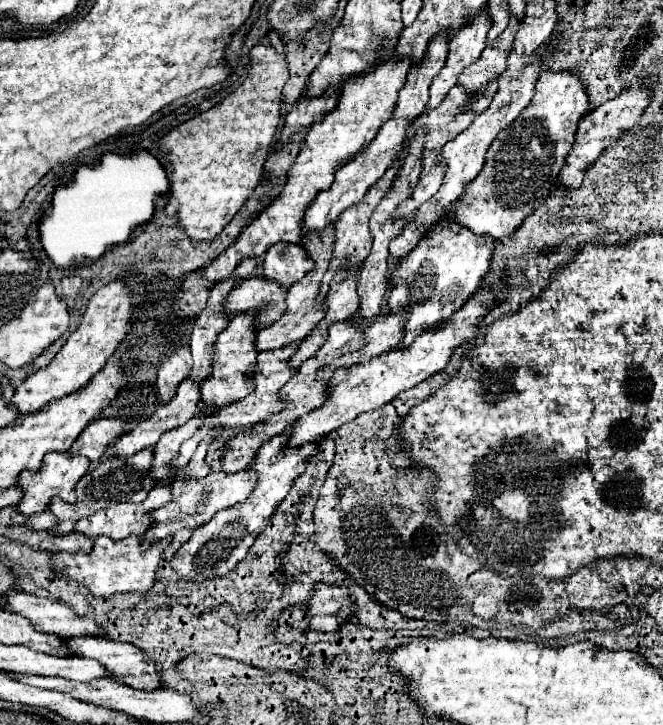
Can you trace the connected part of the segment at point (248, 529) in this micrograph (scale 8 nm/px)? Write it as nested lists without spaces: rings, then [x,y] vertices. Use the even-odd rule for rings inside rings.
[[[288,427],[288,431],[284,431],[284,435],[272,437],[258,451],[254,463],[250,465],[250,469],[258,477],[258,485],[250,493],[250,497],[242,503],[236,503],[234,507],[228,507],[226,511],[218,511],[216,517],[212,517],[206,525],[198,527],[196,533],[192,535],[192,539],[176,551],[176,555],[172,559],[172,567],[180,577],[190,577],[194,581],[200,581],[210,575],[224,575],[224,573],[232,571],[240,559],[246,557],[250,545],[262,533],[266,519],[274,515],[276,507],[288,495],[294,479],[304,473],[306,461],[318,451],[318,441],[304,443],[302,447],[296,447],[296,449],[288,447],[290,435],[292,435],[292,427]]]

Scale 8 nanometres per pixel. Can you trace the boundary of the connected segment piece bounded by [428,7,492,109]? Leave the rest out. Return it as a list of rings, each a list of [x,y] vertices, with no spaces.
[[[484,7],[478,15],[470,17],[460,31],[452,35],[446,65],[430,85],[428,109],[436,107],[440,99],[444,99],[444,95],[448,95],[448,91],[456,85],[456,77],[460,75],[460,71],[464,71],[464,67],[472,65],[482,55],[490,25],[492,25],[492,19],[488,19],[488,11]]]

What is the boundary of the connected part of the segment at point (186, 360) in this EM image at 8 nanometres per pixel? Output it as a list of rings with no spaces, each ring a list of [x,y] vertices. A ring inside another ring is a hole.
[[[180,347],[178,351],[174,351],[174,355],[168,355],[164,359],[164,363],[160,365],[160,371],[158,371],[158,381],[156,381],[156,389],[158,389],[160,397],[164,399],[164,403],[172,401],[178,385],[184,379],[188,379],[190,371],[192,371],[192,359],[190,359],[188,347]]]

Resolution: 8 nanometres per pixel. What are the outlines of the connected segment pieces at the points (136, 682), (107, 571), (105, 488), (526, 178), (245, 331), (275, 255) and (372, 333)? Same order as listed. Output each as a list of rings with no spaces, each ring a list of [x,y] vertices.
[[[74,637],[74,639],[66,639],[64,643],[76,657],[88,657],[88,659],[100,661],[116,677],[116,681],[124,685],[130,685],[134,689],[148,689],[148,691],[162,687],[162,681],[156,675],[156,661],[144,655],[144,651],[140,651],[132,643],[118,643],[106,637]]]
[[[130,535],[122,541],[114,541],[110,537],[96,537],[96,545],[92,553],[56,553],[52,559],[52,569],[58,575],[66,575],[70,579],[76,579],[78,583],[86,585],[94,597],[110,597],[114,593],[126,593],[126,591],[150,591],[156,583],[156,569],[164,555],[164,549],[172,537],[152,543],[150,549],[142,549],[142,537]]]
[[[152,449],[138,451],[136,455],[130,455],[130,459],[126,459],[126,457],[102,459],[94,469],[90,469],[78,481],[78,485],[76,485],[78,501],[76,503],[64,503],[62,499],[52,501],[48,511],[58,515],[58,525],[50,533],[56,533],[56,535],[64,533],[66,535],[66,533],[74,531],[74,523],[78,523],[82,517],[94,515],[98,509],[106,509],[116,501],[134,501],[134,503],[144,501],[148,497],[148,493],[158,485],[158,483],[152,483],[152,479],[148,479],[150,469],[152,469]]]
[[[540,71],[530,105],[506,133],[492,141],[484,169],[466,185],[464,195],[458,199],[456,213],[450,209],[448,217],[478,235],[488,233],[496,239],[512,235],[516,227],[520,227],[520,223],[546,201],[550,187],[572,149],[578,121],[588,115],[588,111],[588,93],[576,73]]]
[[[240,313],[234,319],[230,319],[230,325],[226,331],[218,335],[216,341],[216,353],[214,353],[214,371],[212,375],[202,383],[202,401],[208,405],[228,405],[234,401],[244,399],[252,393],[252,371],[256,365],[256,323],[252,323],[252,315]]]
[[[276,243],[268,249],[264,259],[264,277],[278,281],[284,287],[294,285],[312,269],[312,259],[308,259],[302,245]]]
[[[402,309],[398,313],[388,313],[378,317],[376,321],[370,323],[365,329],[366,345],[352,353],[346,353],[334,360],[331,364],[318,371],[317,379],[330,377],[336,369],[348,369],[354,363],[368,361],[378,357],[382,351],[396,347],[404,339],[404,319],[408,319],[408,309]]]

